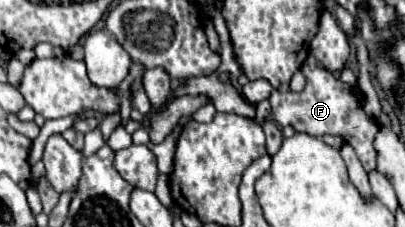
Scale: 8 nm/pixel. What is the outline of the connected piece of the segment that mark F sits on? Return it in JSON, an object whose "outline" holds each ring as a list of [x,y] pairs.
{"outline":[[[308,56],[302,64],[302,72],[306,76],[306,88],[302,92],[278,92],[272,90],[268,102],[272,106],[274,120],[280,126],[292,126],[296,132],[306,132],[310,136],[348,136],[352,148],[356,150],[362,166],[366,172],[376,168],[376,152],[372,146],[372,140],[378,132],[378,122],[370,120],[360,104],[360,98],[356,96],[356,88],[352,84],[342,82],[326,68],[318,66],[314,56]]]}

